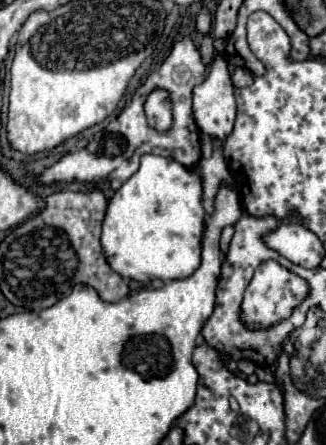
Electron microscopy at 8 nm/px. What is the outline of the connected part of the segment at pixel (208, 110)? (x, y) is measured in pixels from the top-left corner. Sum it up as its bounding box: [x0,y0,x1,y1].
[193,52,235,140]

